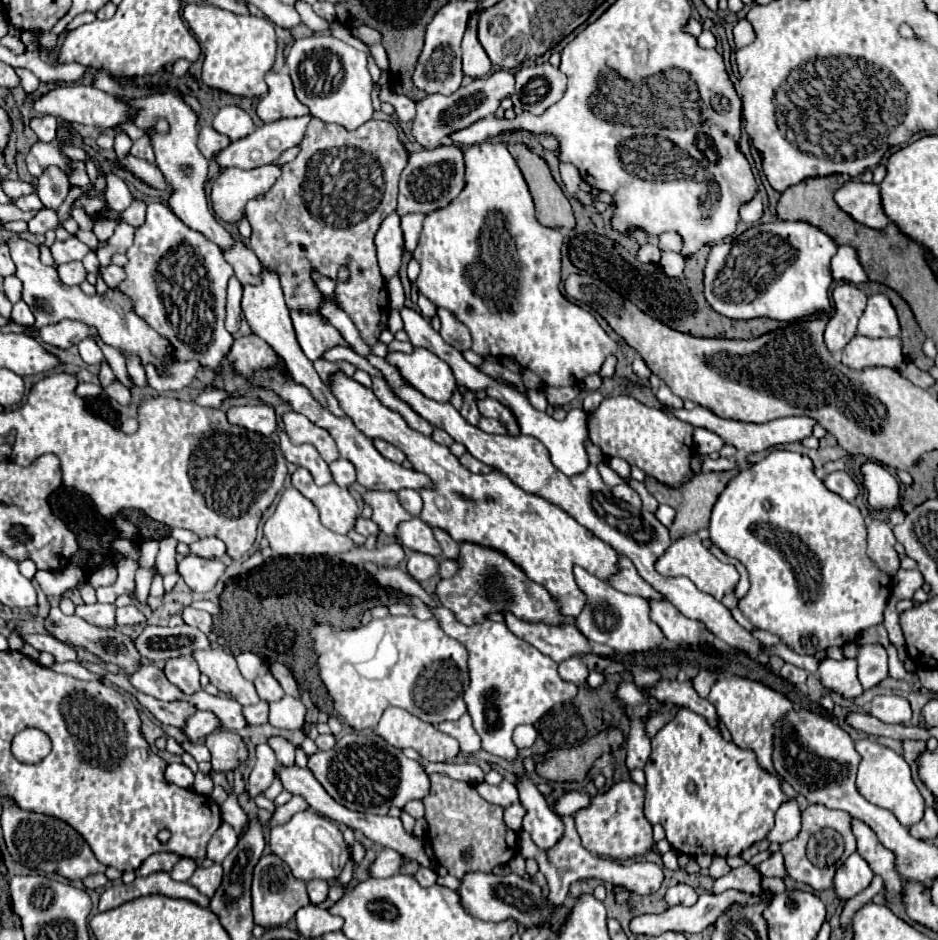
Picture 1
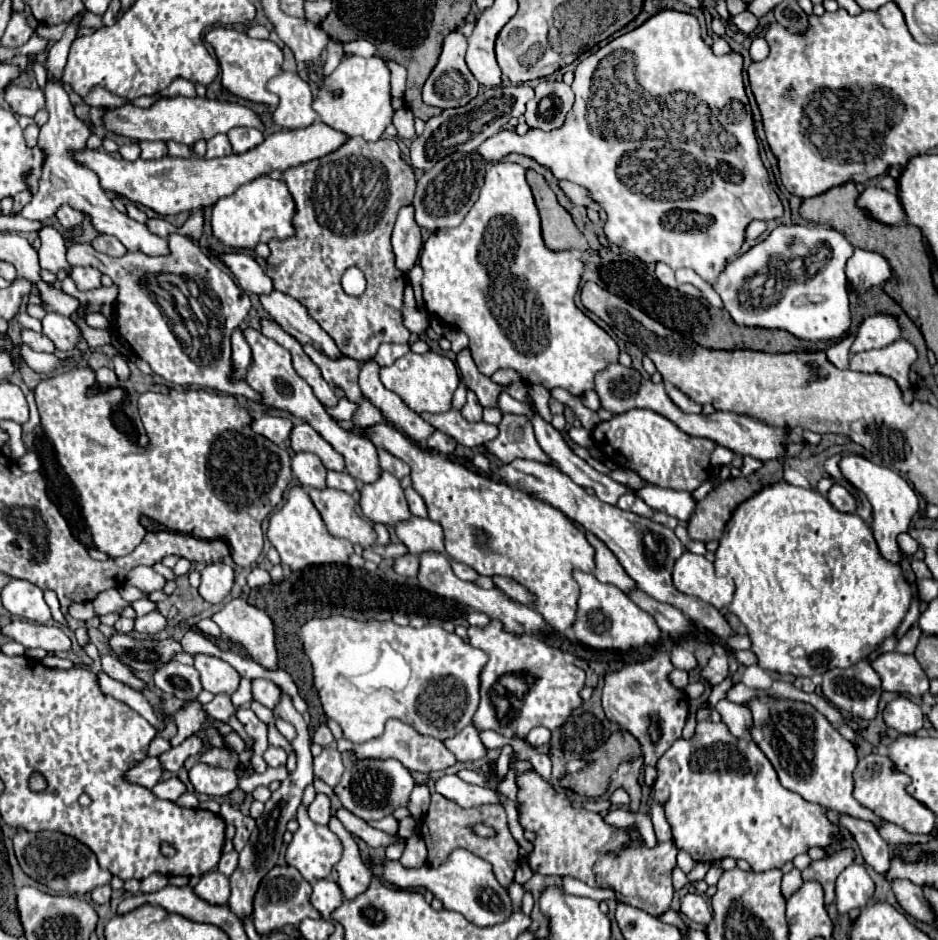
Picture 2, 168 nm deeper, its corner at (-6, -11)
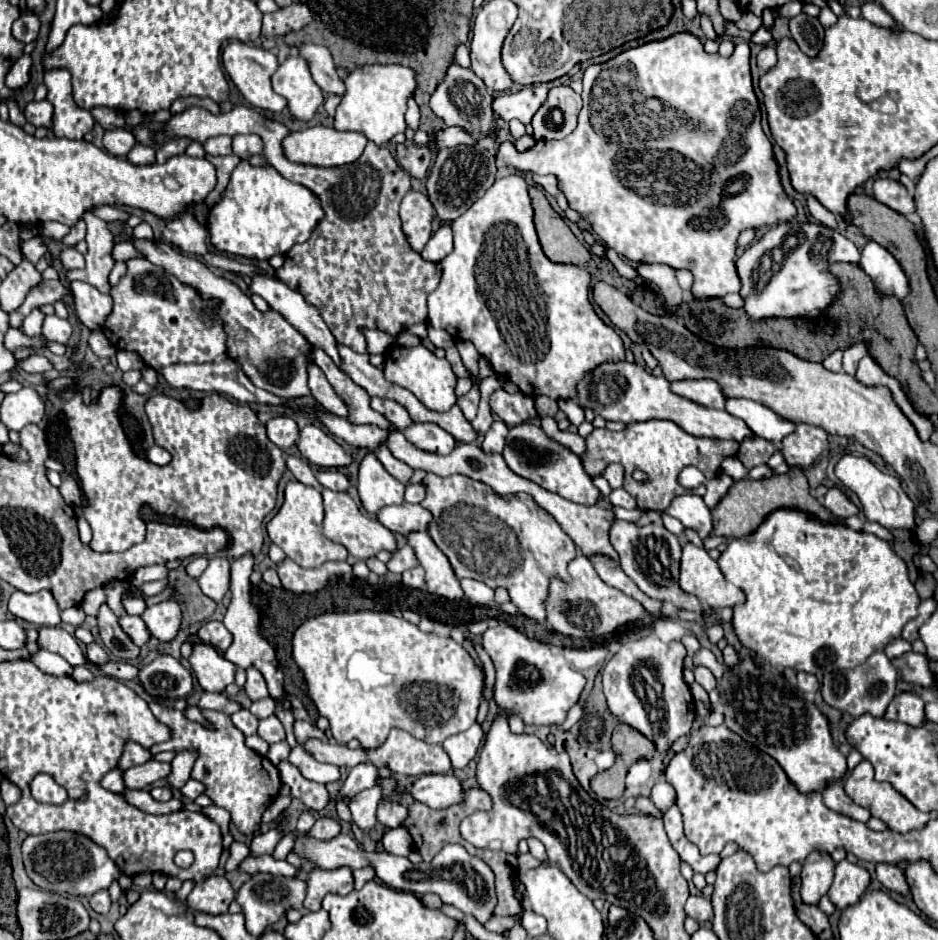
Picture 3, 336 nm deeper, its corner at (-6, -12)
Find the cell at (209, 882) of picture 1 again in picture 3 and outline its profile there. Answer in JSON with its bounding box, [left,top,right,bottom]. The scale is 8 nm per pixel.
[187,876,235,914]

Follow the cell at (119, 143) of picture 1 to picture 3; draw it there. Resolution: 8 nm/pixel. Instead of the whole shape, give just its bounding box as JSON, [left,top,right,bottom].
[127,144,155,166]

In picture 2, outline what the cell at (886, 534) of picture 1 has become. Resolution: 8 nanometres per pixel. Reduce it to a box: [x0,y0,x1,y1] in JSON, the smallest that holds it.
[839,455,919,565]

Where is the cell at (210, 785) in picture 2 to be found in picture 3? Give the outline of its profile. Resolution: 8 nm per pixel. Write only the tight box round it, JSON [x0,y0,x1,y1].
[181,780,203,800]

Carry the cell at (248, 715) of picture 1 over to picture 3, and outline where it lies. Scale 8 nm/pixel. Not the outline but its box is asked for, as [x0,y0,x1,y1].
[231,710,259,736]

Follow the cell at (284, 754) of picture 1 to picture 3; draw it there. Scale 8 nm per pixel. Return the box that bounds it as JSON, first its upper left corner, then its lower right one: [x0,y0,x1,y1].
[309,818,341,840]

